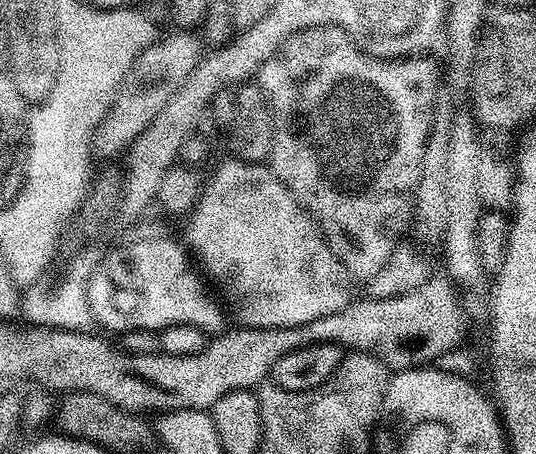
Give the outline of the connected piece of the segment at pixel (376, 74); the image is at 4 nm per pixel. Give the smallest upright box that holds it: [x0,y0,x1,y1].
[257,25,441,283]

